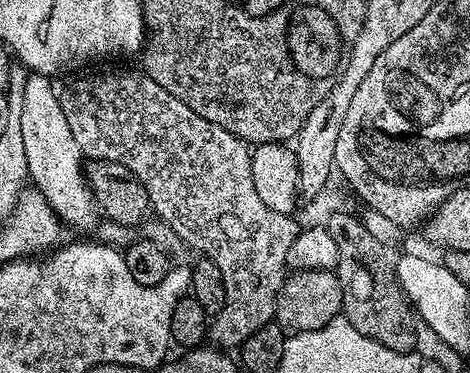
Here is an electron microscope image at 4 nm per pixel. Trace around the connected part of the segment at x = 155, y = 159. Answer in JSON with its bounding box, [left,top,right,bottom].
[59,69,299,340]

